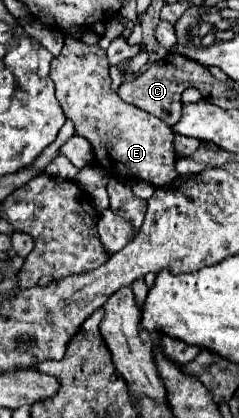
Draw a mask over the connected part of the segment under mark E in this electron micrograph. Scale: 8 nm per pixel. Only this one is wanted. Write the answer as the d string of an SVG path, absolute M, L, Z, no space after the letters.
M67 38L61 54L51 62L51 80L55 82L55 96L65 112L65 116L75 124L75 134L89 140L93 148L93 158L109 176L117 180L145 180L153 186L165 186L177 178L175 170L175 148L171 128L157 116L143 112L131 104L125 104L111 88L109 78L109 60L105 50L97 44L87 46L77 38Z

